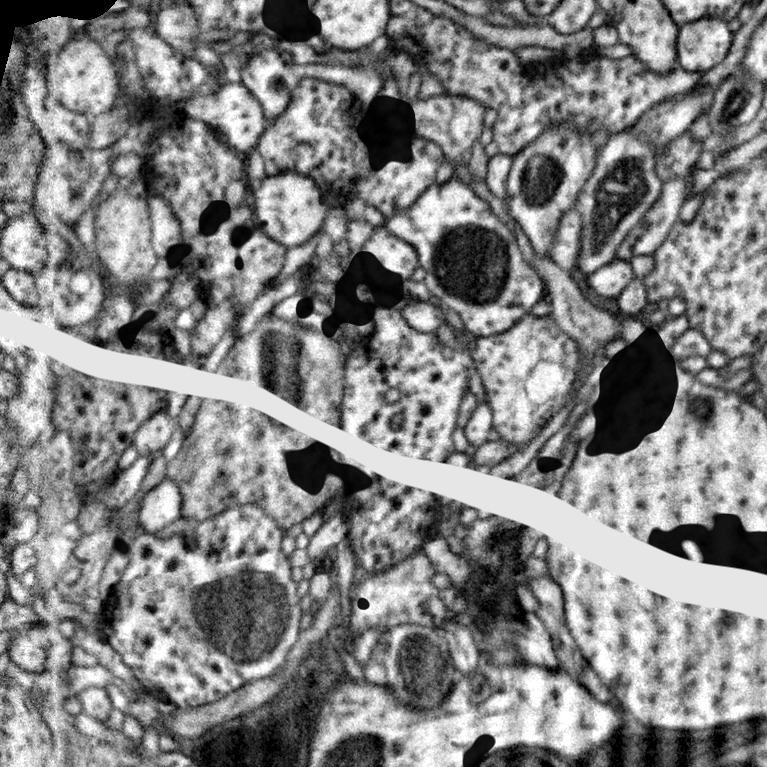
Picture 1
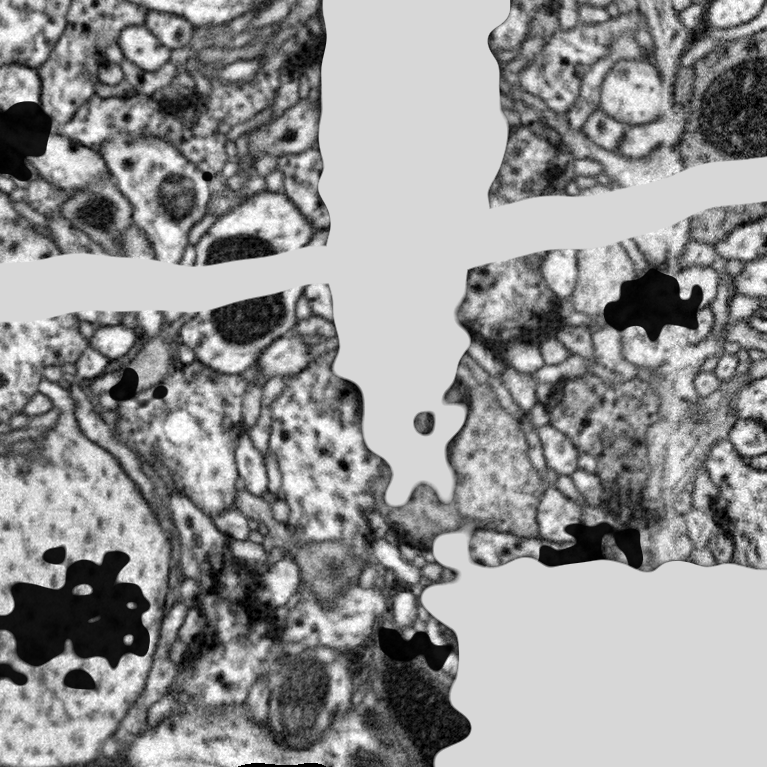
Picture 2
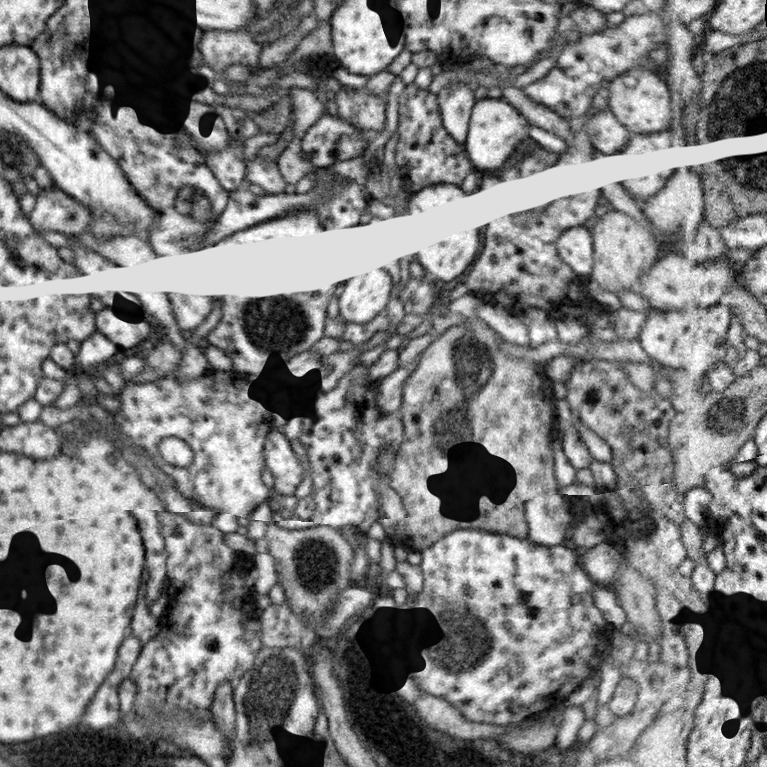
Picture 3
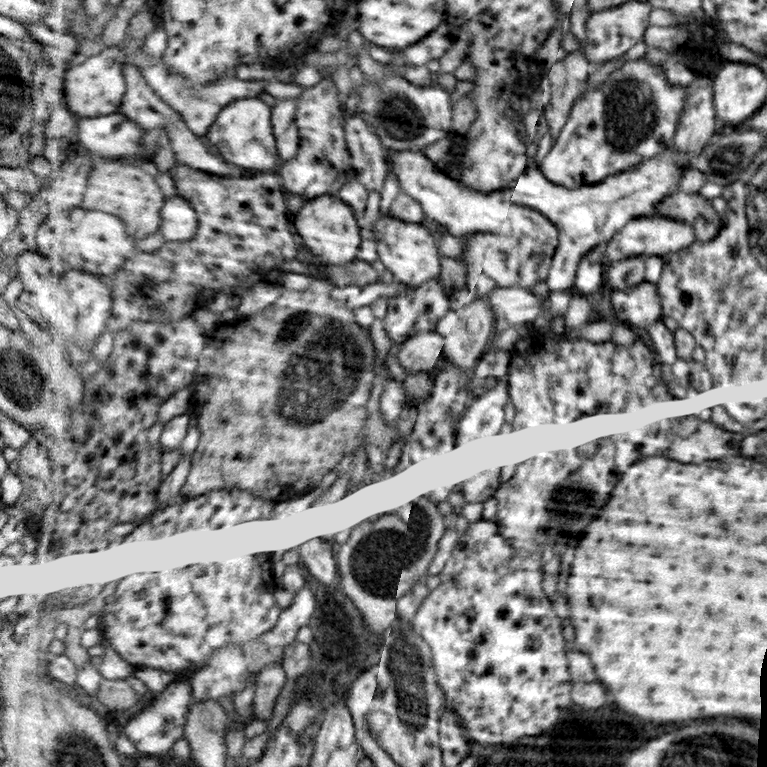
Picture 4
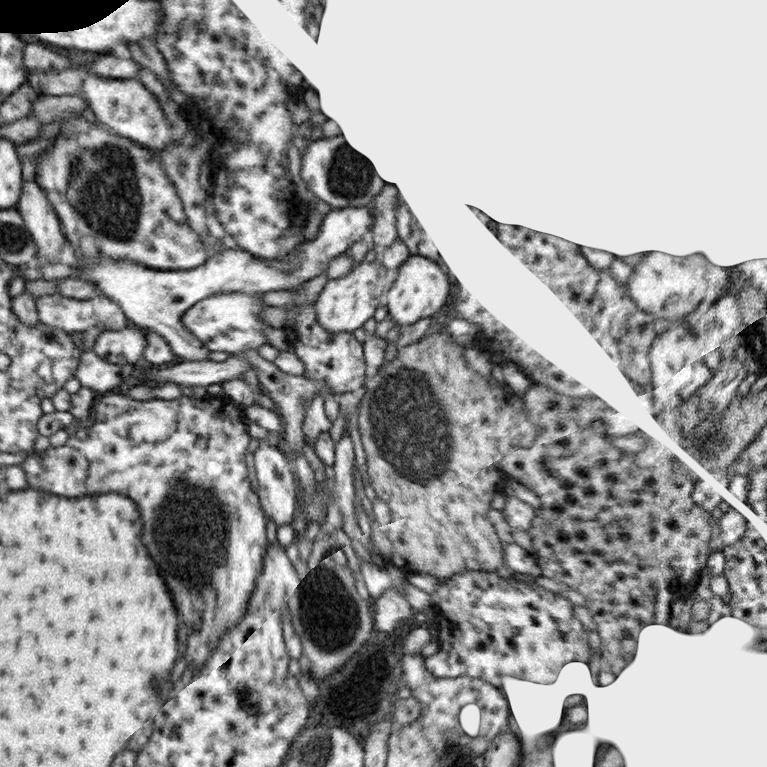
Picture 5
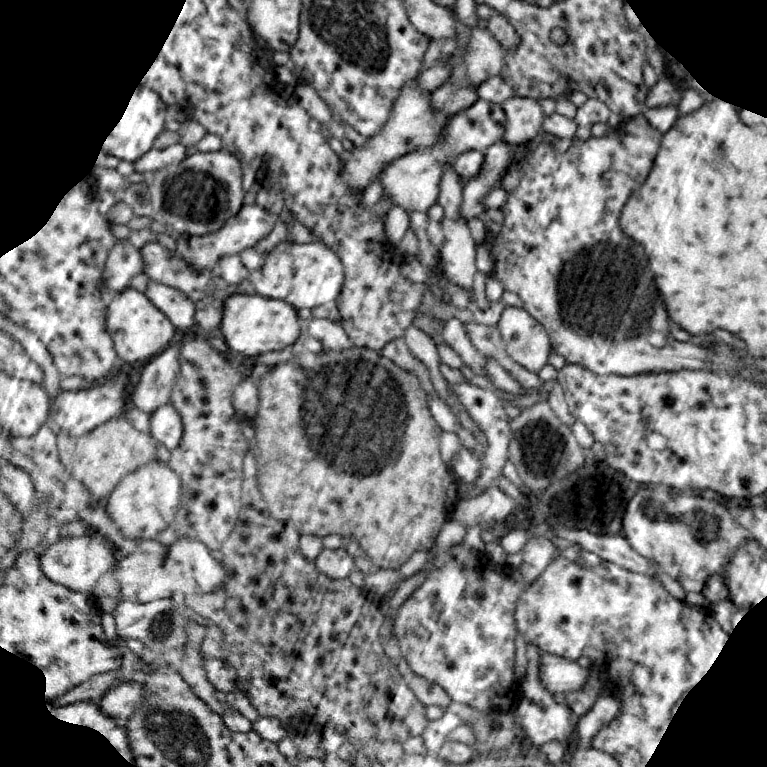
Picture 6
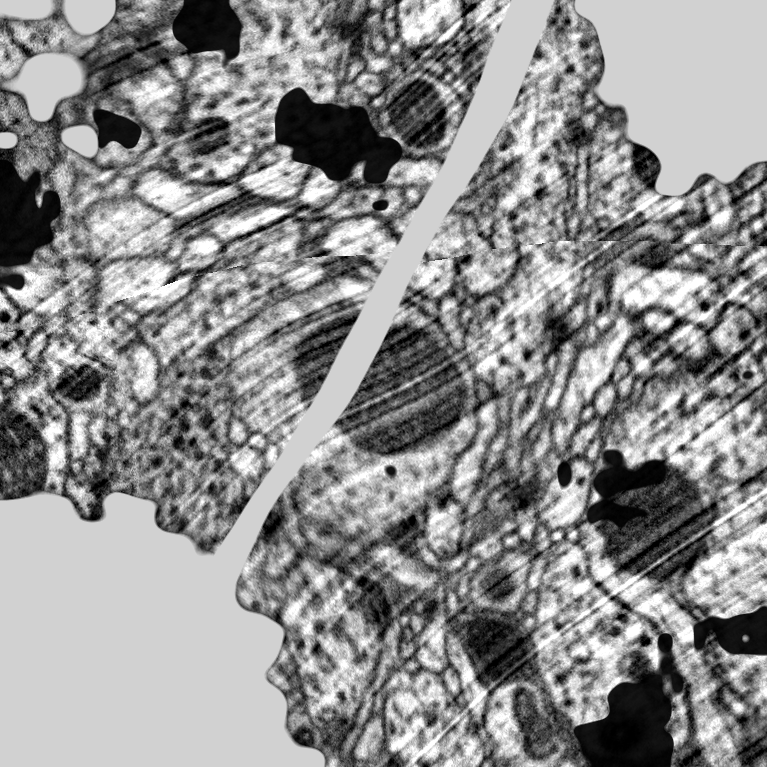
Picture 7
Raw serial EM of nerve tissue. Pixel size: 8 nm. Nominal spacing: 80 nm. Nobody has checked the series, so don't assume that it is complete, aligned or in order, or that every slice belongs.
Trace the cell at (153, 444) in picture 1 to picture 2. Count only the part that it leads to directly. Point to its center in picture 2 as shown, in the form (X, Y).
(558, 454)

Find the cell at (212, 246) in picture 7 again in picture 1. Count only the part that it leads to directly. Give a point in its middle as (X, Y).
(169, 234)

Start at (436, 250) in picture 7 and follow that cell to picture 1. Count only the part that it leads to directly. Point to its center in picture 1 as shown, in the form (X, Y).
(388, 260)

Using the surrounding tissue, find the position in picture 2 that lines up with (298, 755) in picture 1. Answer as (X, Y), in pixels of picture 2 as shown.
(425, 754)

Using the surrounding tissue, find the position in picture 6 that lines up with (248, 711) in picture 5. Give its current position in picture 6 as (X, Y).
(656, 430)

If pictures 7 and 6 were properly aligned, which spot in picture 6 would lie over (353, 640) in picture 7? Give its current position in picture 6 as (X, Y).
(471, 616)

